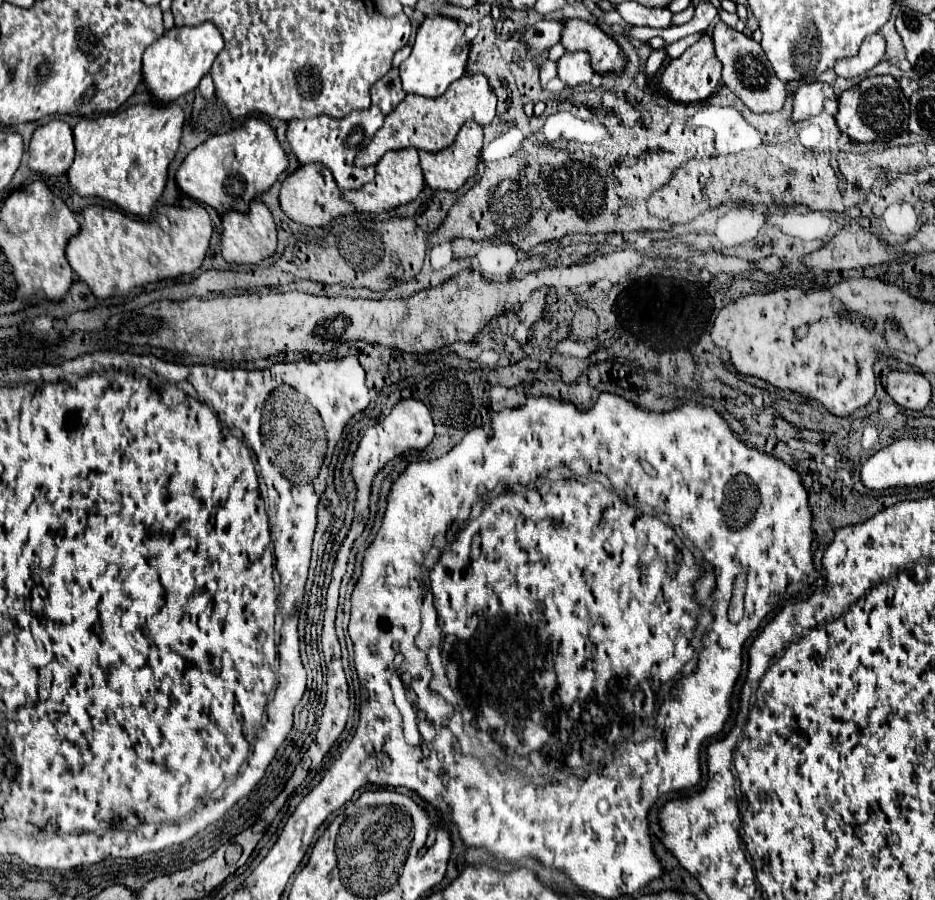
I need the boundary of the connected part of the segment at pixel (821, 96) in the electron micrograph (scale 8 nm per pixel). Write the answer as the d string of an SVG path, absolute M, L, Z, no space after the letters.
M812 82L812 84L802 84L798 86L794 94L794 110L792 118L794 120L804 120L808 116L820 114L822 104L826 98L836 98L834 88L826 82Z

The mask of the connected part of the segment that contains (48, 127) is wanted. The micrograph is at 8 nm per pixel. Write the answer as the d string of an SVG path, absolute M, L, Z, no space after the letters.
M52 120L38 126L32 134L28 152L30 170L46 176L66 174L74 160L74 136L70 124L62 120Z

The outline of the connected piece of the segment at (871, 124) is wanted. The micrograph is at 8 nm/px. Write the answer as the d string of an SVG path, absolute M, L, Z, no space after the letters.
M892 76L864 78L858 86L848 88L840 98L836 122L838 128L856 142L888 142L908 132L910 102L904 96L900 84Z

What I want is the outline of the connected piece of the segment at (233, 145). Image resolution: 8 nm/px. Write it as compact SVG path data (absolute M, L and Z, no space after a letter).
M250 118L242 128L212 136L198 148L194 148L176 172L180 190L198 202L212 206L218 214L236 210L246 212L248 204L262 192L266 192L278 176L286 170L288 156L280 148L274 130L268 122Z

